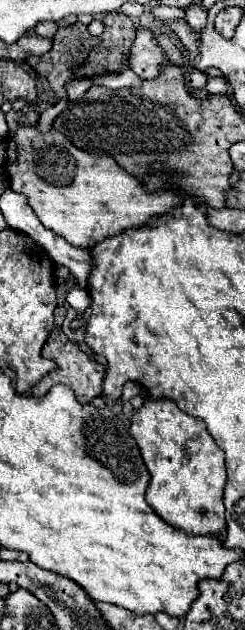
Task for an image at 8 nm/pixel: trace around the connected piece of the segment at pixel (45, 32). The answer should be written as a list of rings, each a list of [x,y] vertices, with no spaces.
[[[39,22],[35,26],[35,32],[41,34],[43,38],[53,38],[57,34],[57,30],[59,30],[59,24],[57,22]]]

